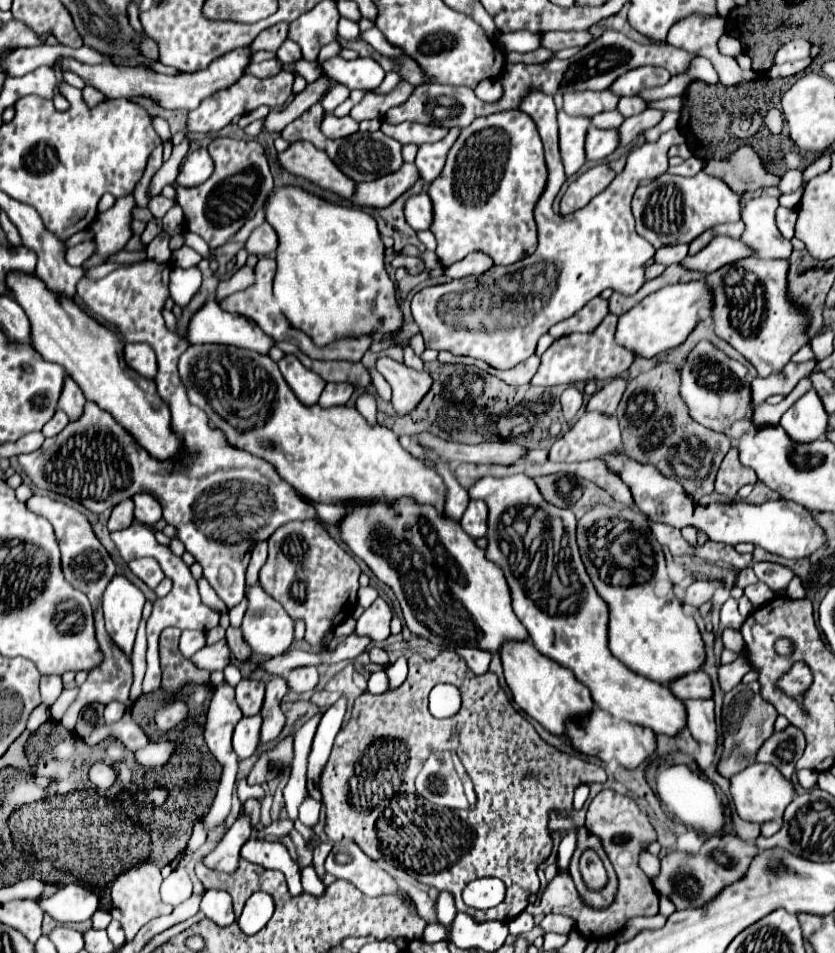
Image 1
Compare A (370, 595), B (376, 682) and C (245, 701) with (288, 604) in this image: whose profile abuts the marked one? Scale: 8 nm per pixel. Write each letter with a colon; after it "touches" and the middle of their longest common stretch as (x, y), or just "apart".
A: touches (356, 596)
B: apart
C: apart

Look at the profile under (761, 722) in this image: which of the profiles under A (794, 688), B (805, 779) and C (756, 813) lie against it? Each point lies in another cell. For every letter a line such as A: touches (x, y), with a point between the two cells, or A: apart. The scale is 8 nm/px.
A: apart
B: apart
C: touches (742, 769)

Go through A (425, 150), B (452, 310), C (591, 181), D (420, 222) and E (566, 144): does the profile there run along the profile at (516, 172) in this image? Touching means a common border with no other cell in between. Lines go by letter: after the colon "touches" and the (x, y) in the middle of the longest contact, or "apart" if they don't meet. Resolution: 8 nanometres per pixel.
A: touches (446, 156)
B: touches (540, 195)
C: apart
D: touches (432, 210)
E: apart

